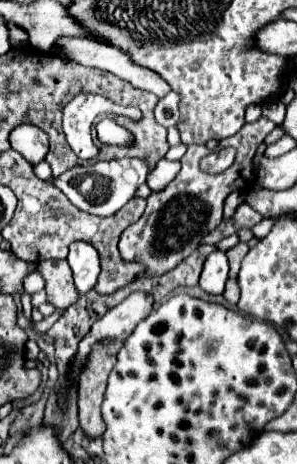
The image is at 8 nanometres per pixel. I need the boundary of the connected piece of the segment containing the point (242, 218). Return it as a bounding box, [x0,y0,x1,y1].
[203,202,263,244]

